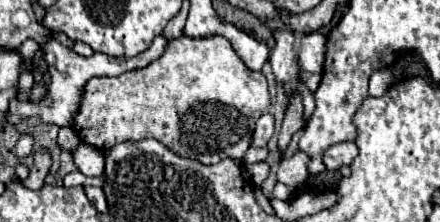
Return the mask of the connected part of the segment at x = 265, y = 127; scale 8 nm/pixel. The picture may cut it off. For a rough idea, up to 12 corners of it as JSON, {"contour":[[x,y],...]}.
{"contour":[[266,113],[256,121],[252,147],[266,147],[274,133],[274,117]]}

